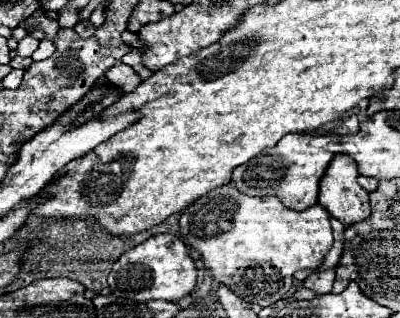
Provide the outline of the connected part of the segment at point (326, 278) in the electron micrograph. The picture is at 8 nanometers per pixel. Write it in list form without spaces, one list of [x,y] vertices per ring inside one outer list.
[[[327,269],[327,271],[317,271],[317,273],[311,273],[305,281],[303,281],[303,287],[315,291],[315,293],[331,293],[333,289],[333,281],[335,281],[335,271],[333,269]]]

